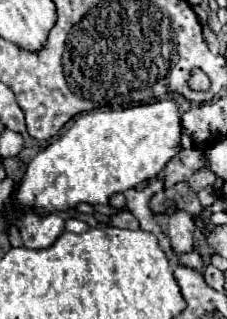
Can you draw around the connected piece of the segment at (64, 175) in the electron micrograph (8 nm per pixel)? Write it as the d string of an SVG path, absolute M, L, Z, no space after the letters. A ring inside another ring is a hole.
M172 98L124 110L80 114L66 134L32 158L16 200L46 214L74 208L78 202L106 204L112 194L156 178L172 156L182 150L180 138L182 118L178 102Z

